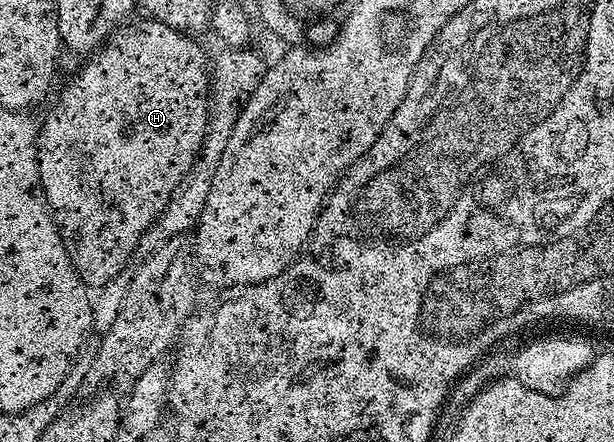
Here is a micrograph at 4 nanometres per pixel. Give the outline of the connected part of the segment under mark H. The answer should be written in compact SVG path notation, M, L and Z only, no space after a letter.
M159 20L134 21L120 27L98 49L88 55L81 66L81 71L66 84L57 98L57 107L53 110L53 118L40 123L37 131L37 159L39 160L39 180L43 184L45 199L53 212L61 238L65 242L65 251L71 256L71 264L75 272L85 281L86 286L96 288L113 282L121 273L126 273L125 265L137 253L137 245L143 236L153 227L153 221L167 208L167 200L179 188L179 184L189 175L189 170L195 164L197 153L205 145L205 134L209 131L209 104L211 101L211 70L205 66L205 54L197 43L196 37L190 36L184 30L176 30Z

